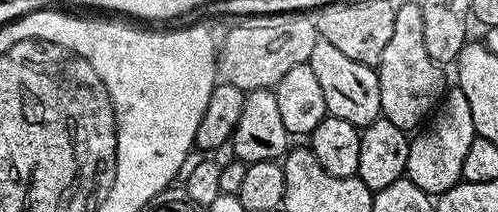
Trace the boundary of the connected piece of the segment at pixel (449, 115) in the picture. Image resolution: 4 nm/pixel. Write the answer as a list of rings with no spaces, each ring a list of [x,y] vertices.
[[[450,88],[436,106],[435,112],[428,118],[427,124],[417,134],[418,137],[414,136],[409,142],[405,168],[408,180],[413,181],[423,192],[430,195],[443,194],[461,180],[463,158],[466,157],[474,137],[477,136],[467,95],[463,95],[461,89]]]

